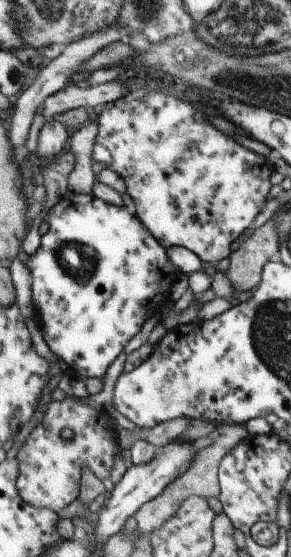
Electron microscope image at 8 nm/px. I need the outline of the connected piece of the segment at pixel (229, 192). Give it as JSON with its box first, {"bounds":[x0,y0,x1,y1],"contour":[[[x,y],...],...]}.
{"bounds":[92,90,274,267],"contour":[[[135,90],[133,93],[126,95],[124,99],[118,98],[116,101],[108,102],[106,109],[97,117],[97,126],[98,133],[96,134],[96,143],[92,152],[93,160],[105,163],[108,165],[105,166],[106,168],[110,167],[109,169],[112,169],[124,179],[127,185],[126,193],[132,197],[135,203],[135,215],[156,238],[156,241],[159,241],[160,245],[163,245],[166,249],[182,246],[193,251],[201,261],[208,261],[208,263],[213,263],[213,265],[218,267],[224,266],[232,248],[251,231],[252,221],[256,219],[258,213],[266,205],[268,193],[270,193],[270,188],[273,186],[272,182],[270,182],[270,176],[274,170],[270,165],[270,159],[259,156],[249,149],[240,146],[223,132],[214,128],[206,121],[206,115],[202,115],[198,109],[194,109],[190,101],[180,99],[176,95],[168,95],[168,93],[153,90],[148,92]]]}

